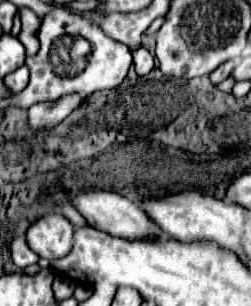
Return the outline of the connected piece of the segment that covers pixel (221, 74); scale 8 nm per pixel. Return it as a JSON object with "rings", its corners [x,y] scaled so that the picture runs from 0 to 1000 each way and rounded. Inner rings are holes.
{"rings":[[[924,196],[900,203],[900,209],[884,209],[876,222],[861,222],[861,229],[837,242],[845,275],[876,275],[876,268],[892,268],[892,261],[924,242],[924,229],[932,229],[932,203],[924,203]]]}

